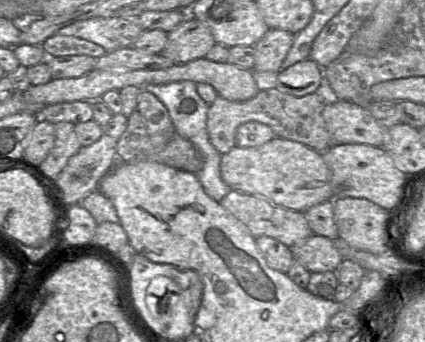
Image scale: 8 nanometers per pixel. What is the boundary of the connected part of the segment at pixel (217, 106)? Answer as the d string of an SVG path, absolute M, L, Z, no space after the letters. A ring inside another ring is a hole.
M278 88L262 90L247 101L230 101L218 95L209 105L207 131L210 143L222 155L236 145L236 130L247 122L257 121L268 125L277 137L302 143L318 152L324 152L332 146L332 136L323 118L327 96L318 91L297 97Z

